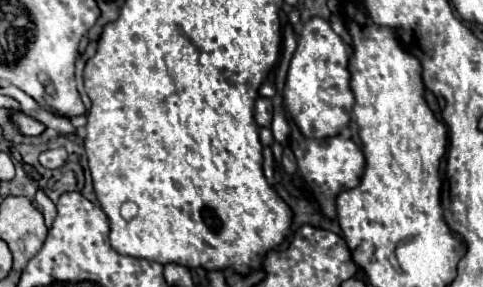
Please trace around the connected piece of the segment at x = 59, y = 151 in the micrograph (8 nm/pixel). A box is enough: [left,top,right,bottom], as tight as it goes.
[39,147,67,169]

